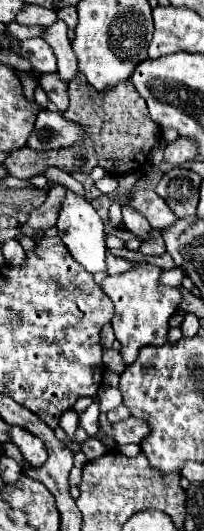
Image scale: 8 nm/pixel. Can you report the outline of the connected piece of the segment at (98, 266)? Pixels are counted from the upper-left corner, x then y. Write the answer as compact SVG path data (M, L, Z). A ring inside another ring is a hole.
M67 191L67 197L63 201L59 219L57 219L57 229L59 229L59 237L65 243L65 247L69 249L69 253L73 255L73 259L77 263L81 263L85 267L87 273L95 275L95 273L103 273L107 275L107 247L105 247L105 231L103 231L103 221L97 215L97 211L79 195L75 195L73 191Z

